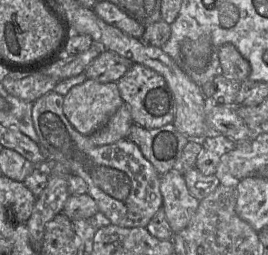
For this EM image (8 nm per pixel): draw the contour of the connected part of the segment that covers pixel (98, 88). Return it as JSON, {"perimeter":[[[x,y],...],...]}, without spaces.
{"perimeter":[[[86,79],[81,84],[73,86],[64,96],[63,112],[80,134],[90,136],[103,127],[123,103],[116,82],[100,83],[93,79]]]}

